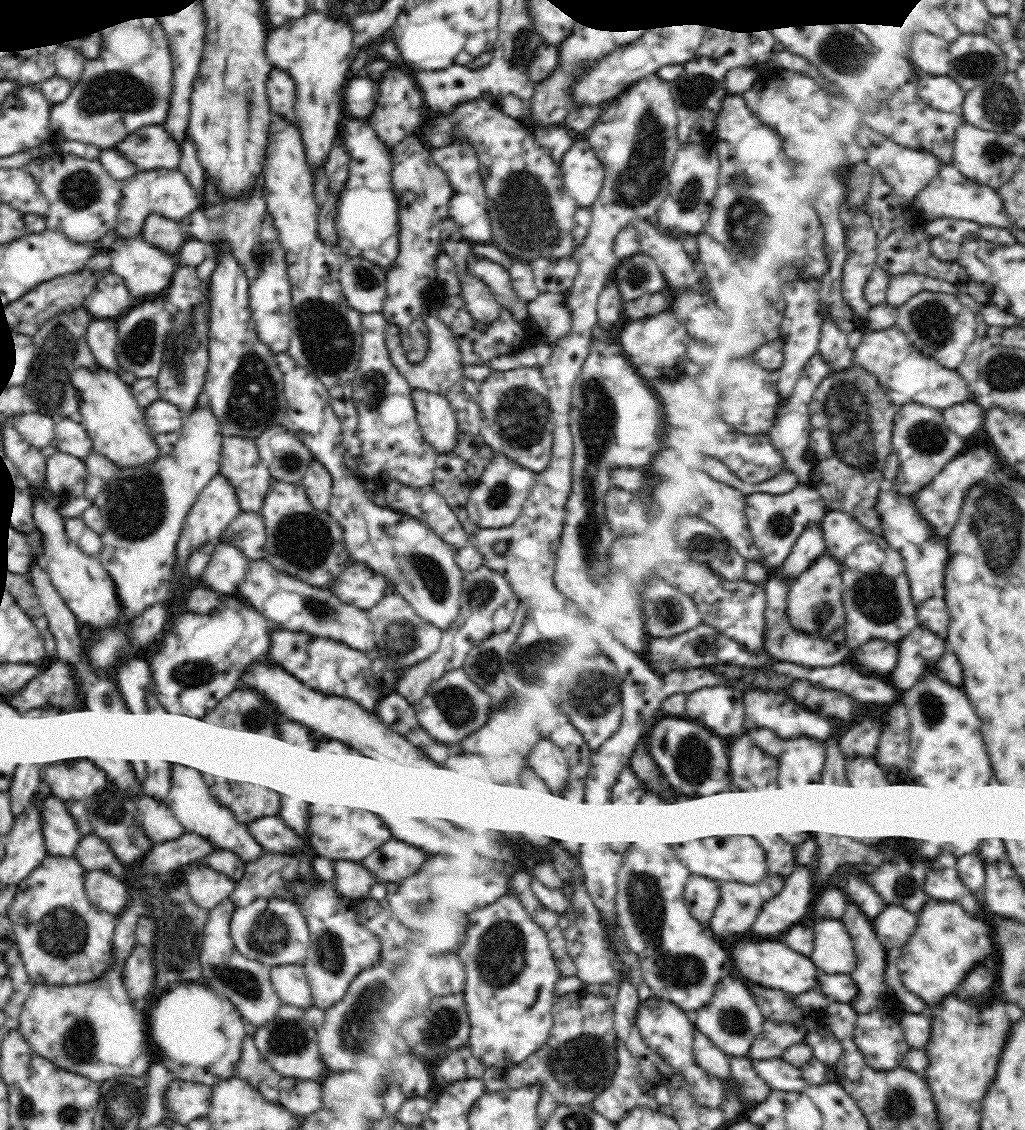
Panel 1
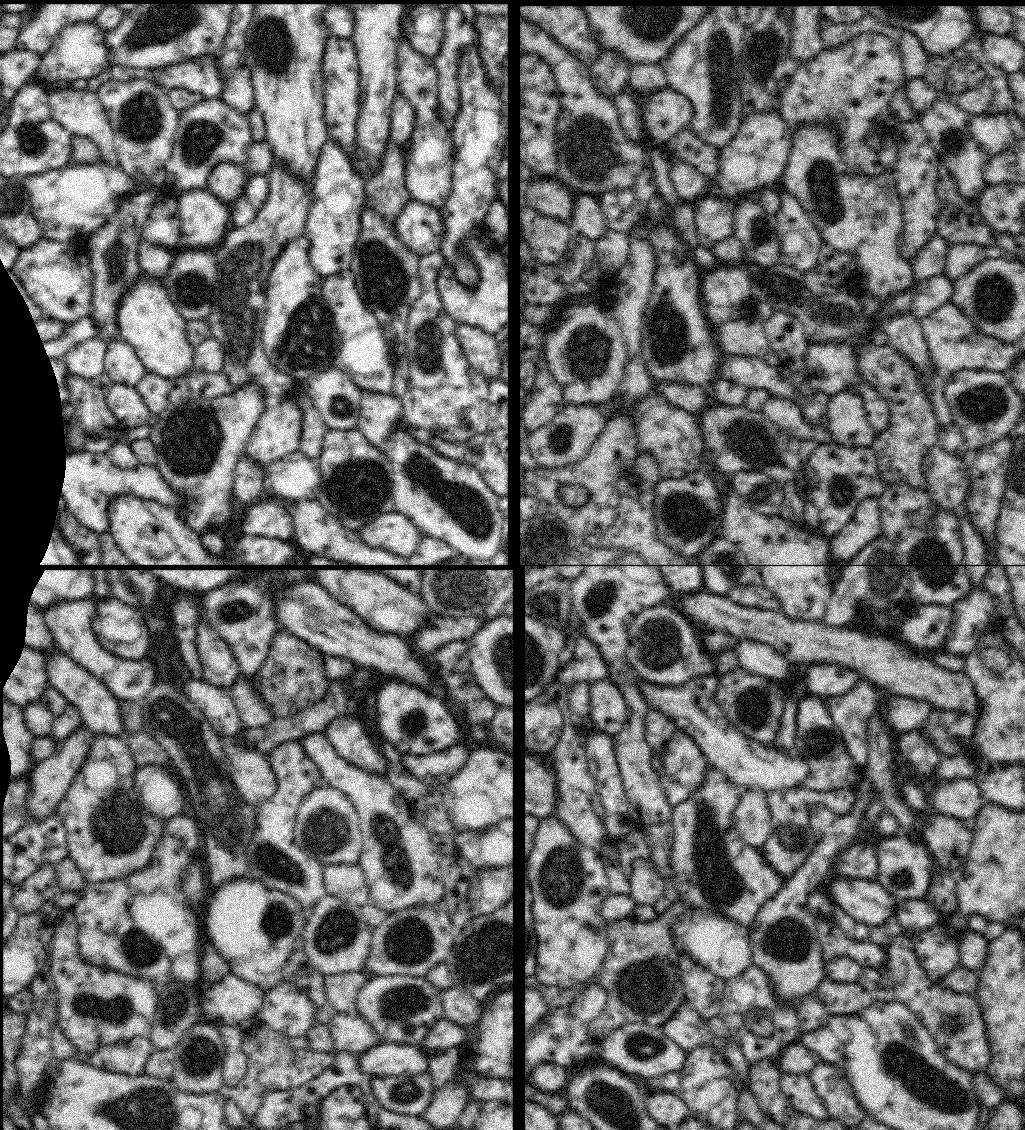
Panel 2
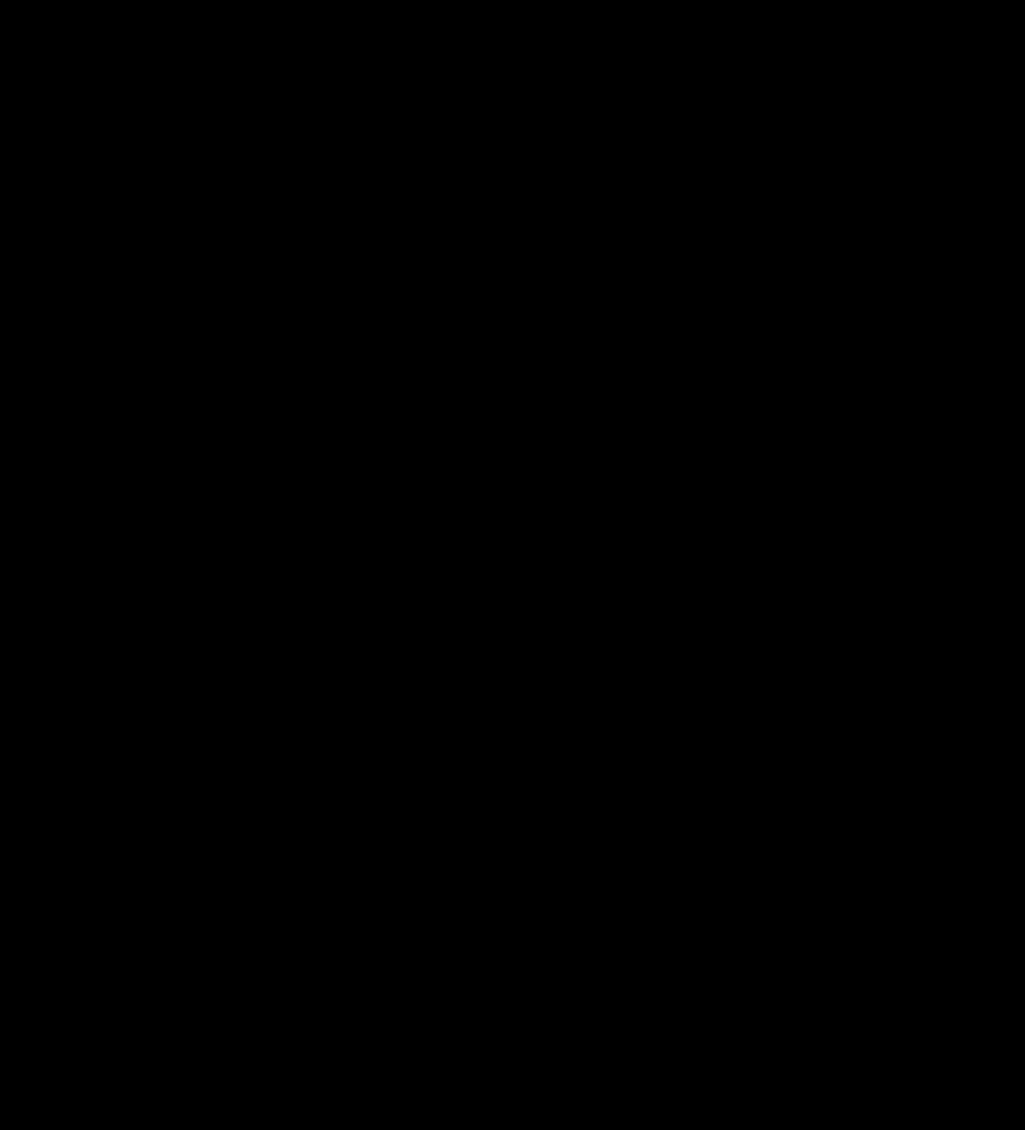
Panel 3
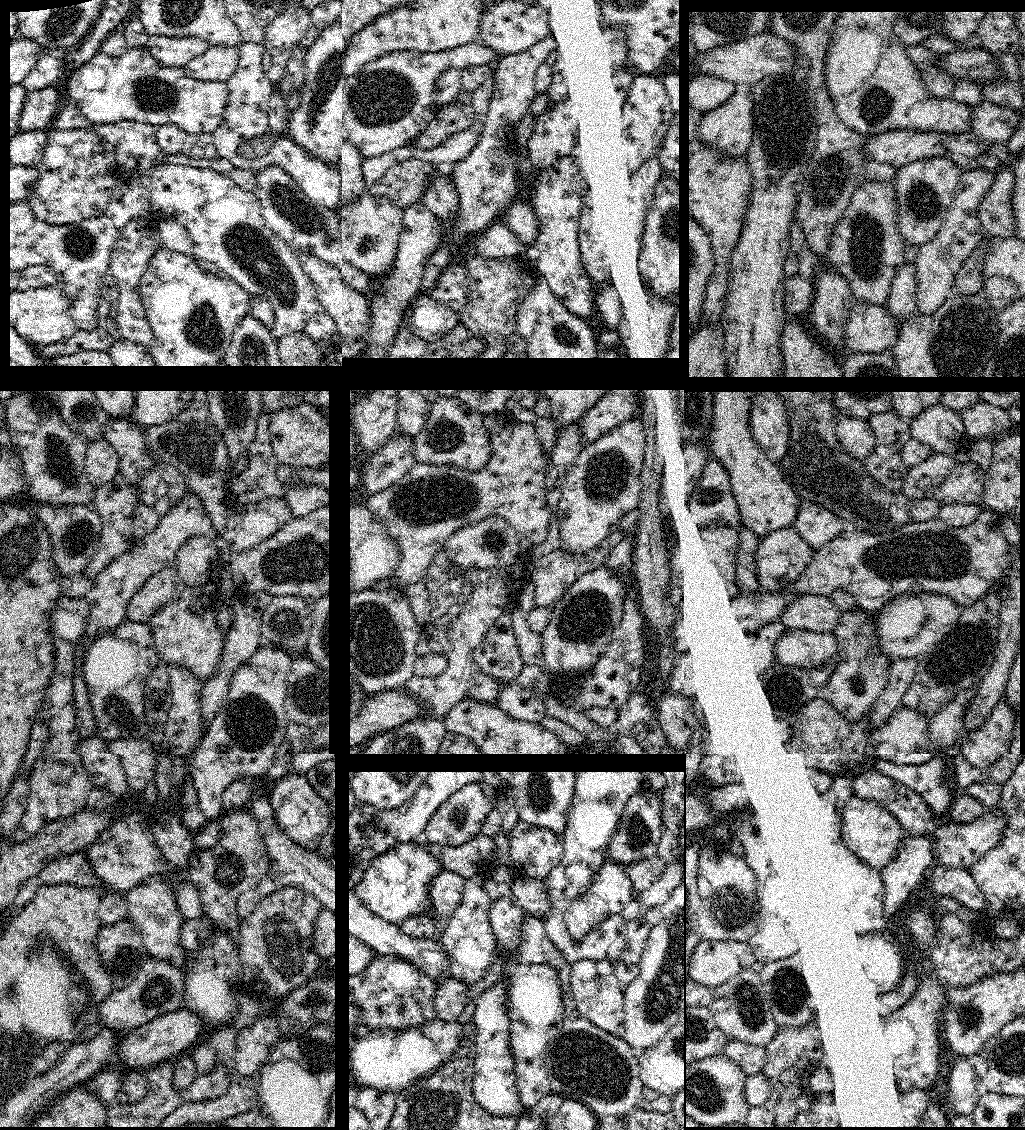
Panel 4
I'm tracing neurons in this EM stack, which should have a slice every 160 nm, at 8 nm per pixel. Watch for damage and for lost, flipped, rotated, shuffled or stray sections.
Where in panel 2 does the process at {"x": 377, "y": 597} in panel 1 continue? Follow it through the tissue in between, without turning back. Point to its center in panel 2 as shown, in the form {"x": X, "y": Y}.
{"x": 394, "y": 532}

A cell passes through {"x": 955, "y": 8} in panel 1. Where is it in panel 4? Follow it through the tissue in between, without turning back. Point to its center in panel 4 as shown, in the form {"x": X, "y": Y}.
{"x": 19, "y": 58}

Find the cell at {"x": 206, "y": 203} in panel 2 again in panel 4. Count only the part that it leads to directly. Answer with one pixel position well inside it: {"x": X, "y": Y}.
{"x": 870, "y": 329}

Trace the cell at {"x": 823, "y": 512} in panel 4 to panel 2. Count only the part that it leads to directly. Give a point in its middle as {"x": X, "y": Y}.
{"x": 248, "y": 478}

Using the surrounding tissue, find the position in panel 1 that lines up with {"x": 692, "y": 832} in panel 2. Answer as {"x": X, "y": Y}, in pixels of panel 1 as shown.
{"x": 637, "y": 913}

